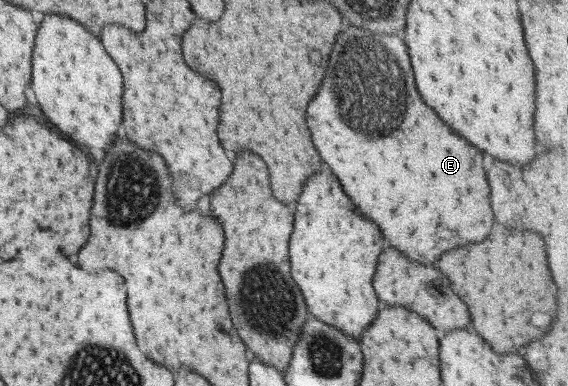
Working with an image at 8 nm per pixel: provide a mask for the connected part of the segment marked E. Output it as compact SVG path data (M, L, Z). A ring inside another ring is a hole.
M355 26L343 30L333 46L323 86L309 104L307 126L345 194L409 260L433 264L447 250L489 236L493 212L483 156L421 100L401 38L369 34ZM361 54L369 54L369 74ZM357 86L363 90L360 104Z

